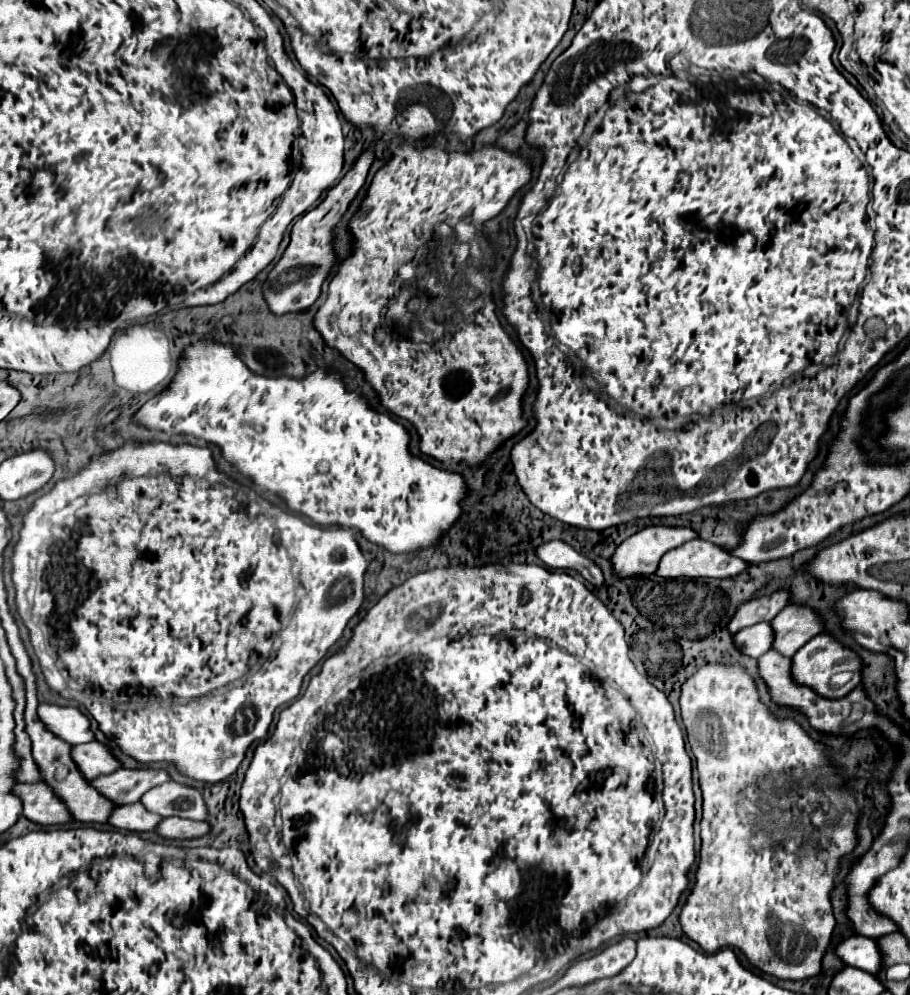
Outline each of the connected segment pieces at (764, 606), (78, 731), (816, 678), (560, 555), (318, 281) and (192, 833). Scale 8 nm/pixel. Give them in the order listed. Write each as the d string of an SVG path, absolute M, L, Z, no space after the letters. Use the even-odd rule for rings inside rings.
M778 589L770 595L750 599L744 605L740 605L740 609L736 611L736 617L732 617L732 621L728 623L728 629L736 633L760 621L772 621L790 601L792 601L792 593L788 589Z
M42 703L38 707L38 715L54 735L68 741L70 745L94 741L94 733L90 729L88 717L80 713L80 709L76 707L60 707L60 705Z
M824 631L820 635L816 635L814 639L810 639L792 659L792 675L798 683L804 683L812 689L816 689L816 693L824 693L824 697L832 697L832 699L838 699L838 697L844 697L846 693L850 693L860 681L862 681L862 659L856 655L854 649L842 645L842 641L838 637L834 637L832 633ZM840 671L850 671L852 673L852 679L838 687L838 689L832 689L830 687L830 679L832 675L840 673Z
M550 541L544 547L540 545L538 557L552 569L576 569L594 587L600 587L604 583L602 571L592 561L588 561L588 557L576 553L564 541Z
M366 151L362 157L356 159L354 167L340 179L340 183L334 185L326 193L326 199L318 207L314 207L308 213L304 213L302 217L298 217L298 221L294 223L292 233L290 233L290 245L286 247L284 255L272 267L268 279L262 285L266 303L272 313L284 315L284 313L292 313L292 311L304 311L320 297L322 283L326 281L330 269L336 263L336 253L334 253L334 245L332 245L334 227L342 219L344 211L348 211L348 207L356 199L358 191L364 187L370 163L372 163L372 151Z
M168 817L158 825L158 833L168 839L194 839L210 831L208 821L190 821L180 817Z

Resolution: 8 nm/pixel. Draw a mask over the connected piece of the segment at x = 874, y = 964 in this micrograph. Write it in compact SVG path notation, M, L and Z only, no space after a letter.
M854 935L846 941L842 941L836 947L836 953L846 965L858 967L858 969L868 971L872 975L878 975L884 967L884 955L880 951L878 941L872 937Z

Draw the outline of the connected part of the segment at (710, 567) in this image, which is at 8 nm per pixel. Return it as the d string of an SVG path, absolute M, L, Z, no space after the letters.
M706 539L688 541L672 551L668 551L656 575L664 579L678 579L678 577L736 577L746 571L750 565L740 557L732 557L732 553L716 543Z

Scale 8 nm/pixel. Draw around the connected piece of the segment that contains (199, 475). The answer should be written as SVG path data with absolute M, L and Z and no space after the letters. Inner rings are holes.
M126 443L122 449L110 451L102 457L92 457L90 463L80 473L76 473L72 479L64 479L64 481L56 483L56 487L50 493L36 499L34 507L24 515L24 527L20 531L20 541L14 547L12 565L14 565L12 579L16 583L16 605L18 605L20 617L24 619L24 625L30 629L32 647L40 659L42 673L44 673L48 685L54 691L58 691L60 695L84 703L84 707L90 711L90 715L98 721L104 735L114 739L136 761L140 761L140 763L172 761L188 777L198 779L198 781L216 783L216 781L226 779L228 775L232 775L238 769L250 743L266 737L274 711L280 705L286 705L288 701L292 701L300 693L304 675L342 637L346 623L358 613L358 609L364 601L364 571L366 571L368 563L366 563L364 555L360 553L360 547L354 541L354 533L350 529L316 529L312 525L306 525L304 521L300 521L298 517L294 517L290 513L286 519L286 515L282 515L280 509L272 507L264 499L260 499L252 489L240 487L240 485L232 483L226 475L220 475L212 463L212 453L208 447L166 445L166 443L148 443L148 445ZM50 497L86 497L86 499L74 519L70 519L68 523L62 523L62 525L50 525ZM34 523L50 525L52 547L48 543L48 547L42 549L44 551L42 557L34 555ZM58 581L64 581L64 589L56 589ZM178 633L190 635L190 637L178 637ZM264 657L266 657L266 661L260 665L260 669L248 673L250 667L254 663L260 663ZM74 689L80 689L80 691L88 689L88 693L80 693ZM132 693L160 695L160 697L166 697L166 695L172 697L176 693L186 699L196 699L202 695L210 695L210 697L206 703L172 703L172 705L160 707L160 709L138 709L136 713L126 711L124 717L116 721L114 705L124 703L124 699L132 697Z

